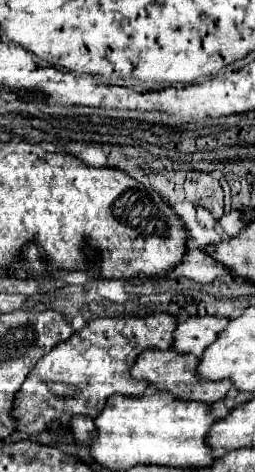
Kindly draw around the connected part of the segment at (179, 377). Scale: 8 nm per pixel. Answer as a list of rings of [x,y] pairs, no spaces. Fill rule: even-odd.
[[[145,349],[139,355],[137,363],[133,365],[131,375],[135,375],[137,379],[147,379],[157,389],[167,389],[179,399],[203,401],[203,403],[215,403],[215,401],[223,399],[227,395],[227,391],[233,387],[233,381],[231,379],[221,379],[221,381],[199,379],[197,365],[199,365],[199,357],[195,357],[191,353],[179,353],[175,349],[165,349],[165,351],[161,351],[161,349]]]

